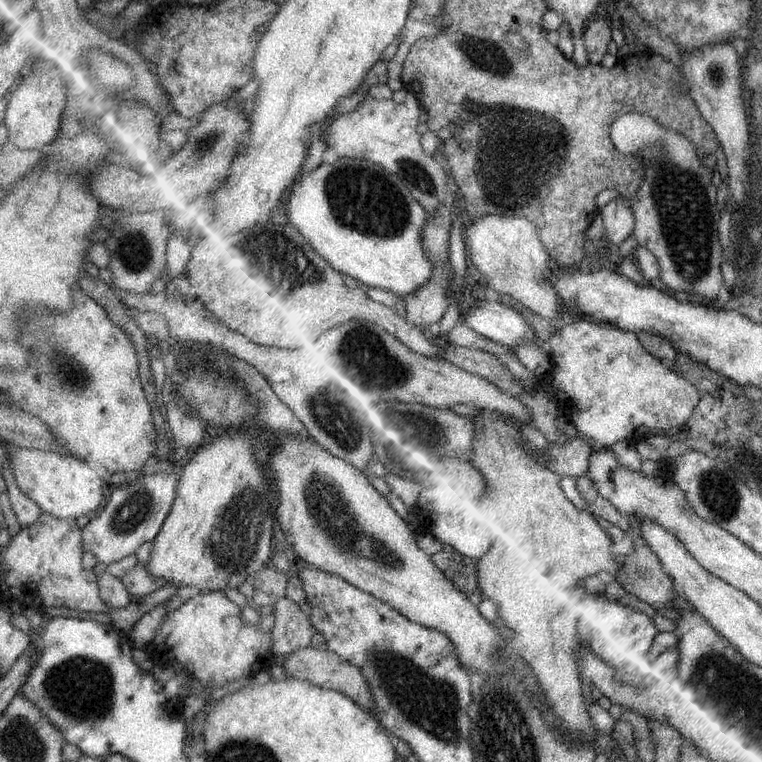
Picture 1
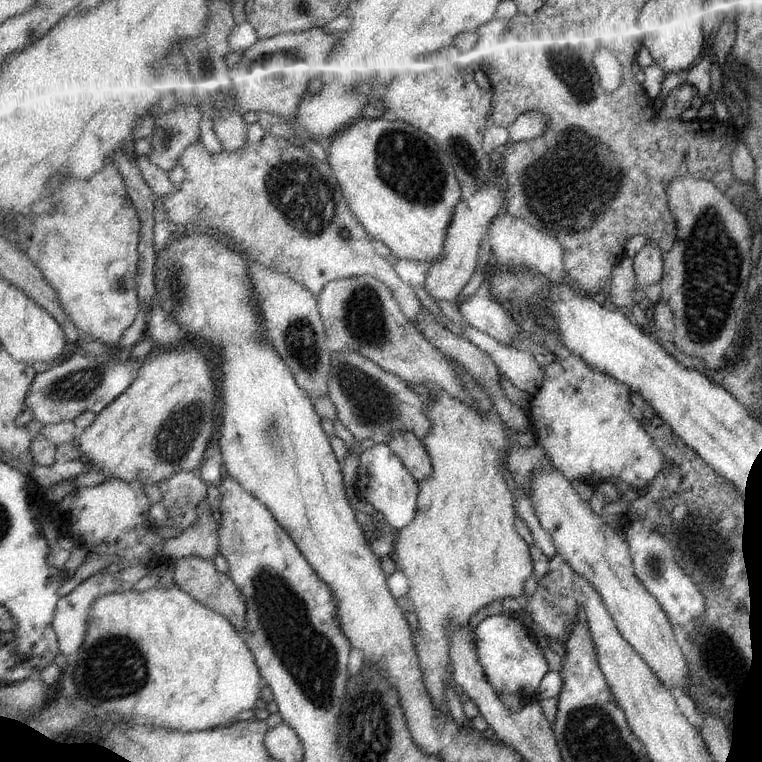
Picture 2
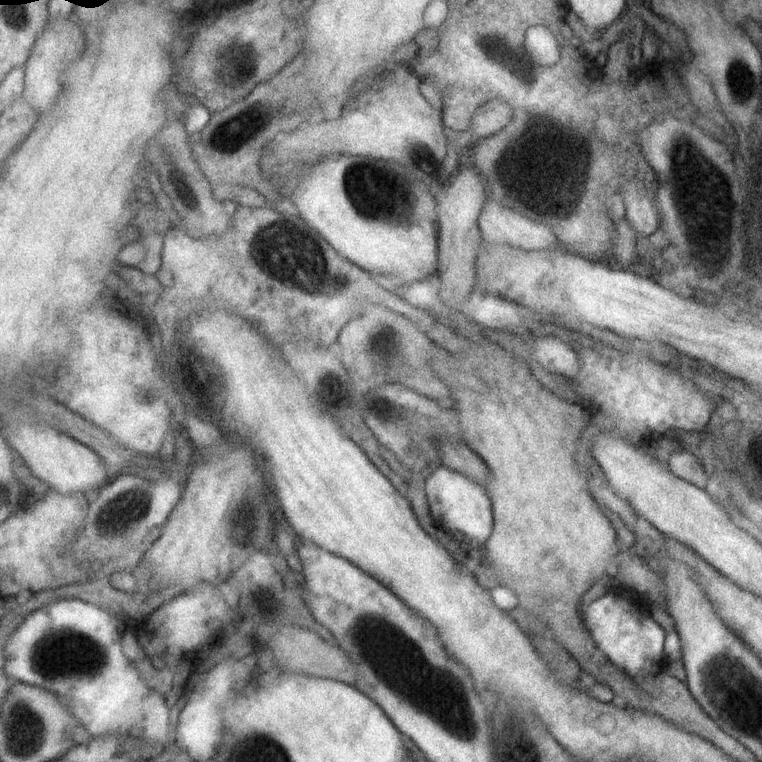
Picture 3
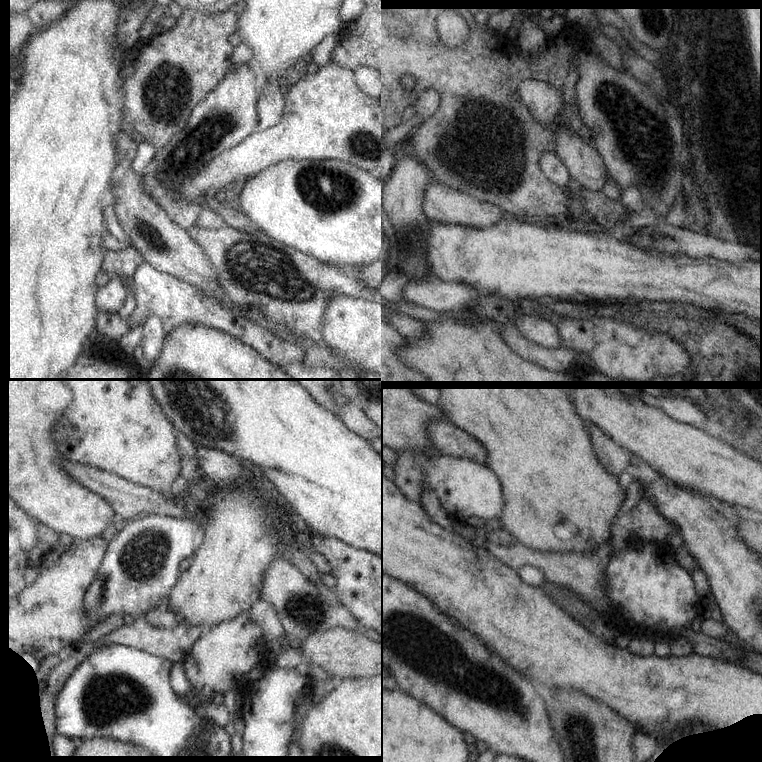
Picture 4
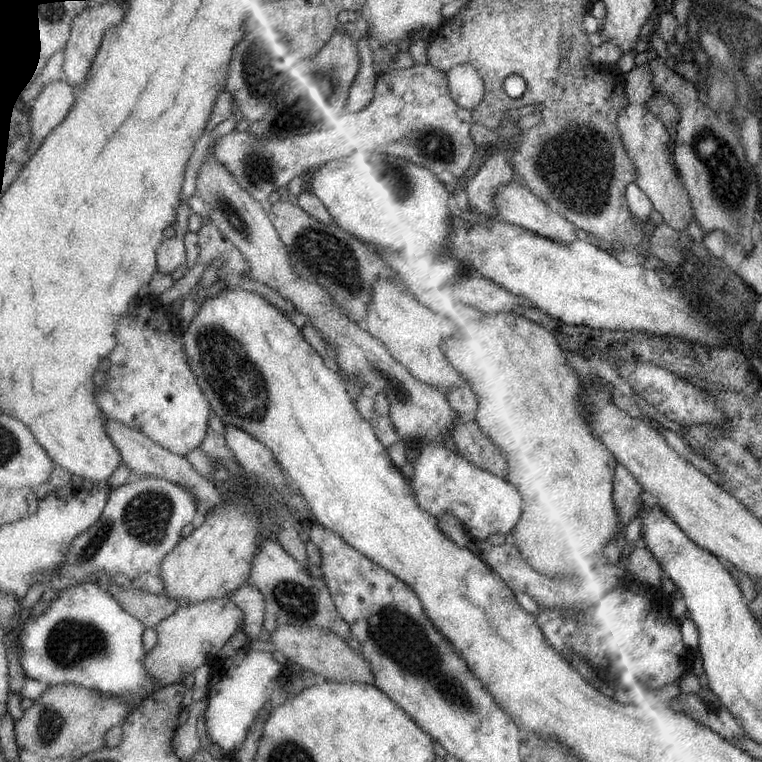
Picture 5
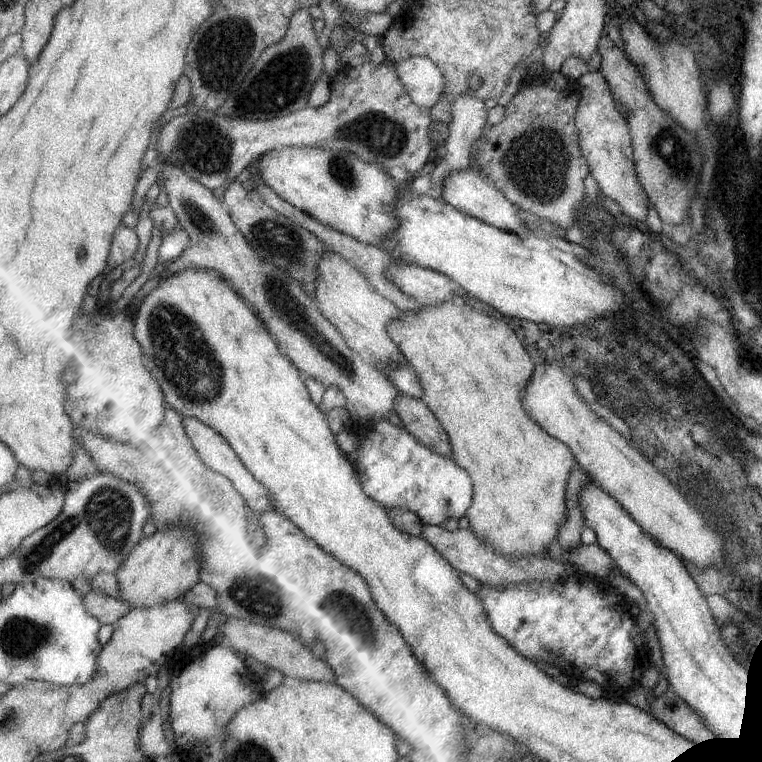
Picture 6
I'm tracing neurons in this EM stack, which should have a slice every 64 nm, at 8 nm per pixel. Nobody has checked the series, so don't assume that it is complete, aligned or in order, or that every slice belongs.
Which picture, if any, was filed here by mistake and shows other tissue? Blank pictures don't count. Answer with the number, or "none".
none

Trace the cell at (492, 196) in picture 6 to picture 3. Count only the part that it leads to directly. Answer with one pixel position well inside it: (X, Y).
(501, 228)

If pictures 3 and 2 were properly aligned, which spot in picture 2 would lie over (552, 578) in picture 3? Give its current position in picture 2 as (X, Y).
(455, 582)

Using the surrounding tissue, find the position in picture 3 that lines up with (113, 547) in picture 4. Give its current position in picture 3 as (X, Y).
(91, 503)

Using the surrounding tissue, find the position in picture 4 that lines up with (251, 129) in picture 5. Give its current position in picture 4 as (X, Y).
(165, 160)

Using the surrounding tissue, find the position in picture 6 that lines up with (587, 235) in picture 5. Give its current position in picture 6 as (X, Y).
(544, 231)

